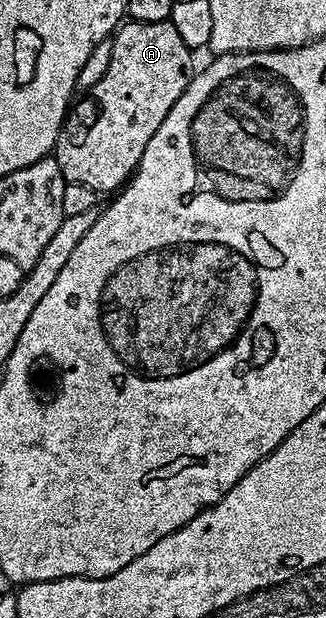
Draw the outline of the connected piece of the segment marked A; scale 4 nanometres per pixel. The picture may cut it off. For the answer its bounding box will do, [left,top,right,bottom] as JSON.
[53,21,197,193]

